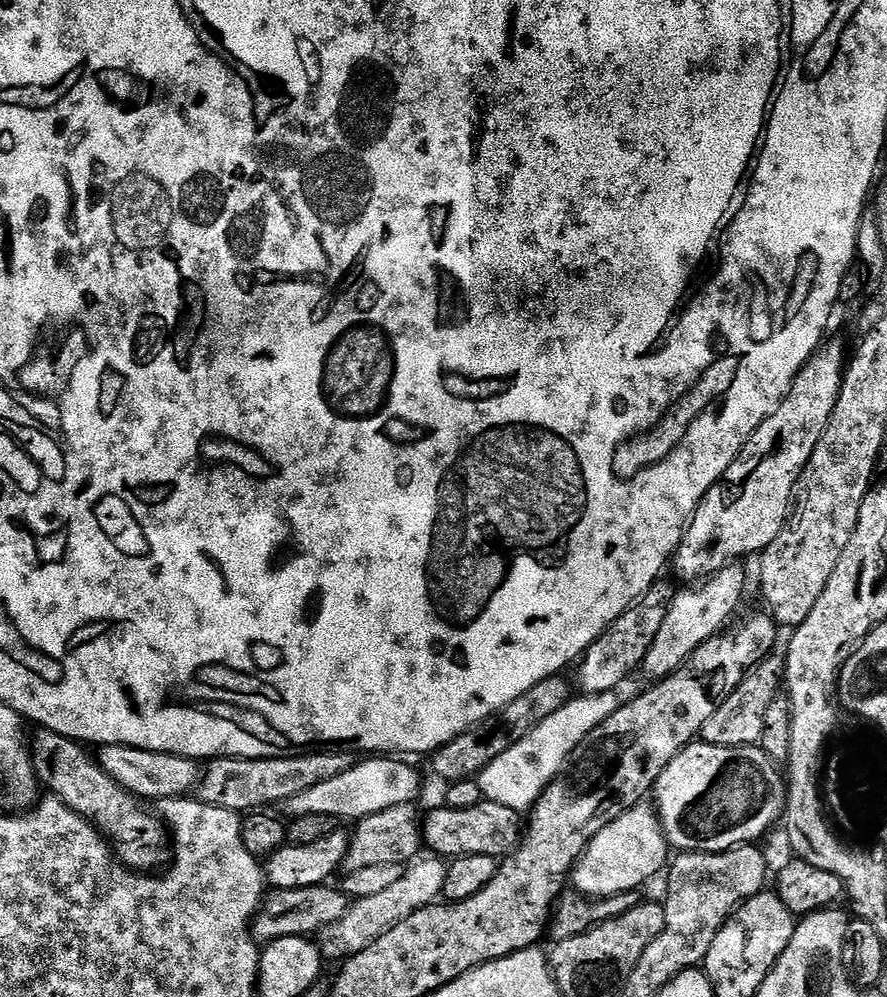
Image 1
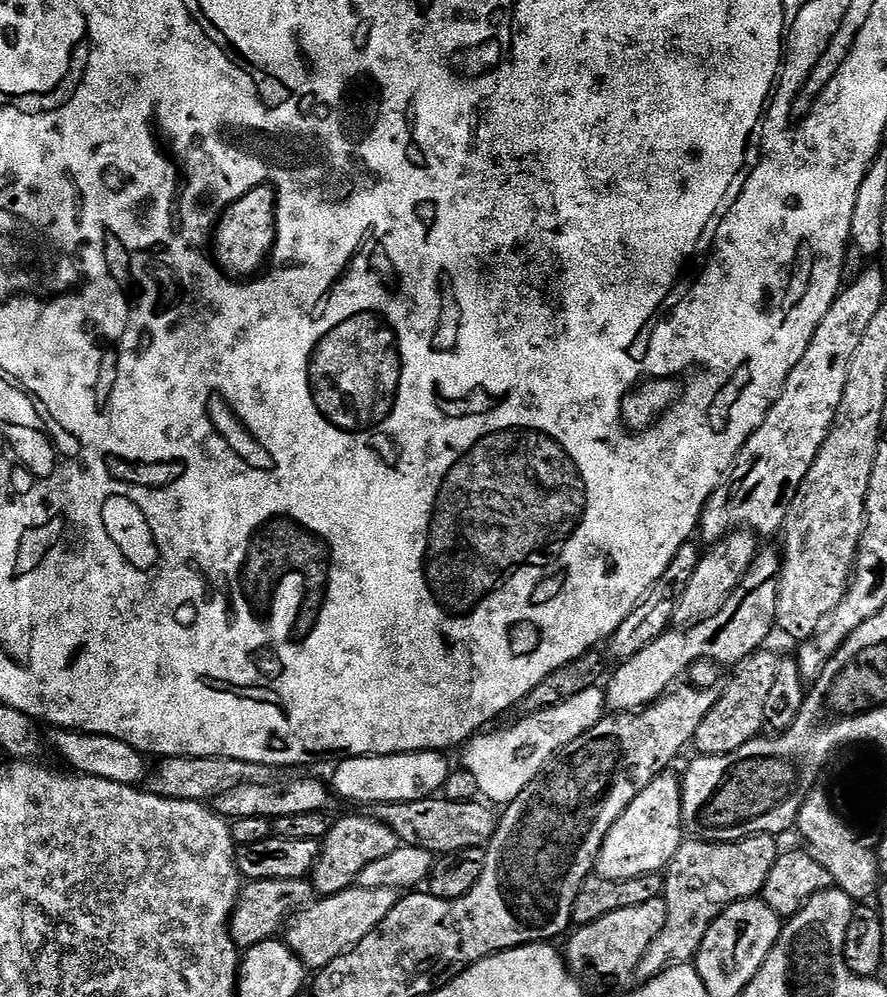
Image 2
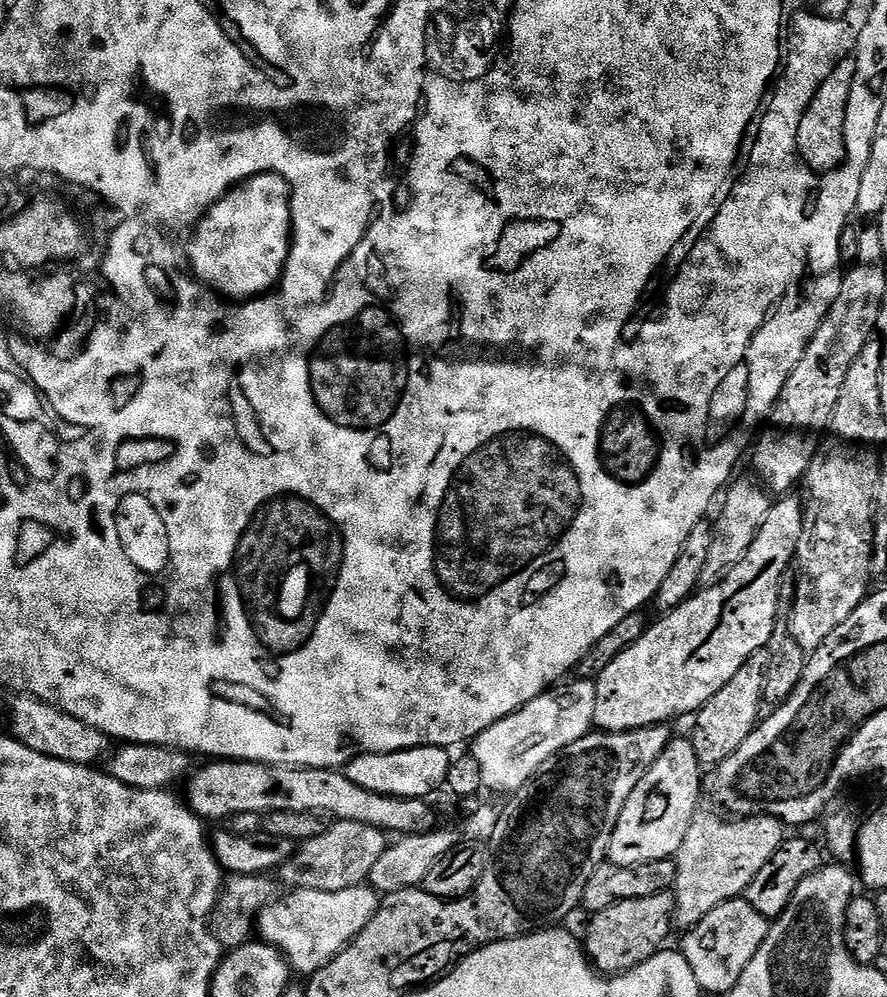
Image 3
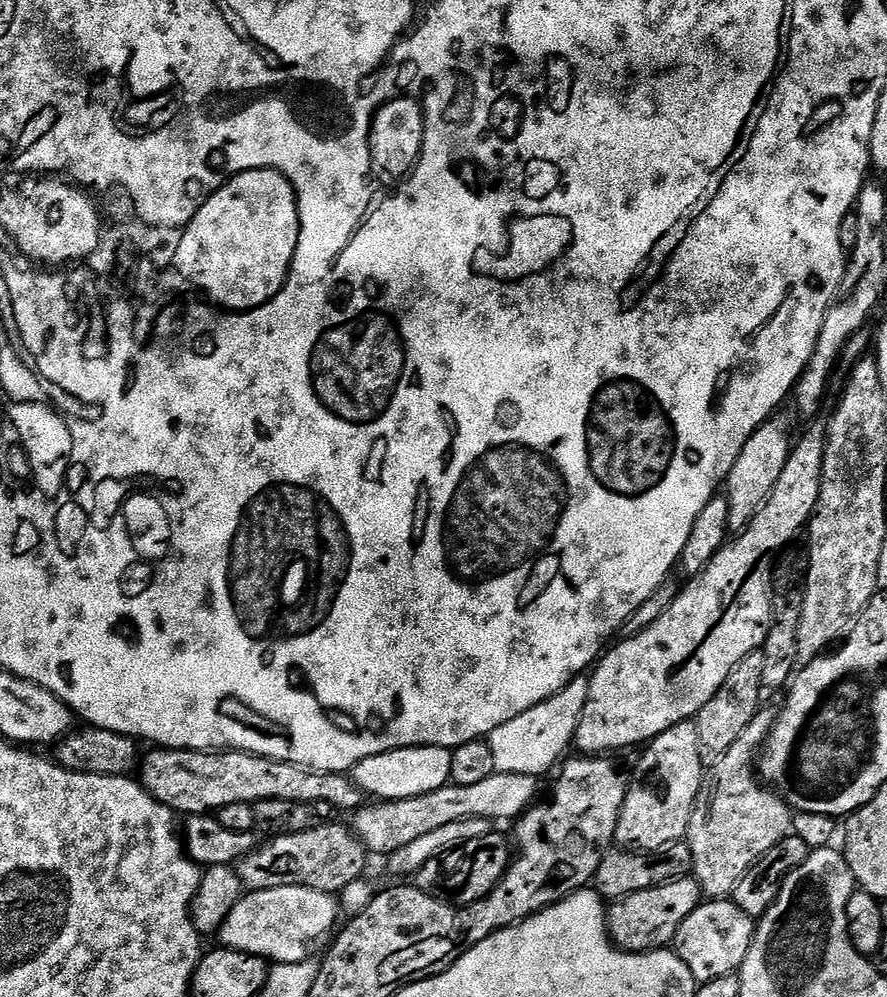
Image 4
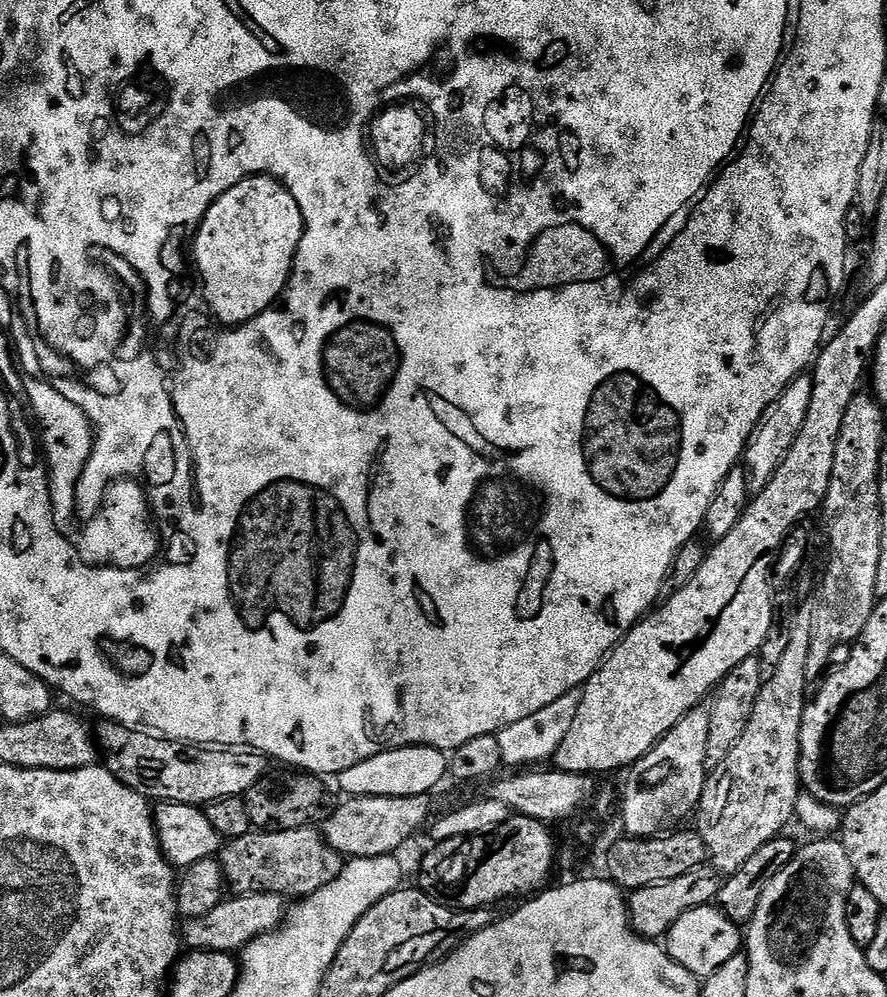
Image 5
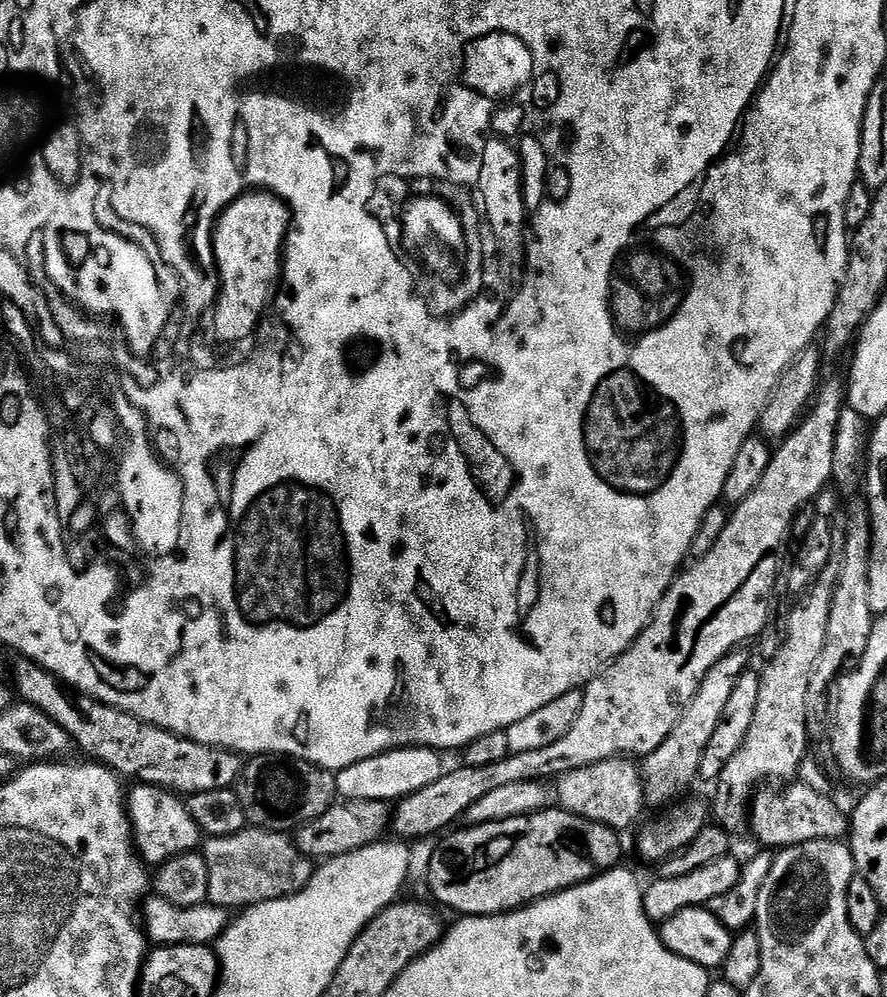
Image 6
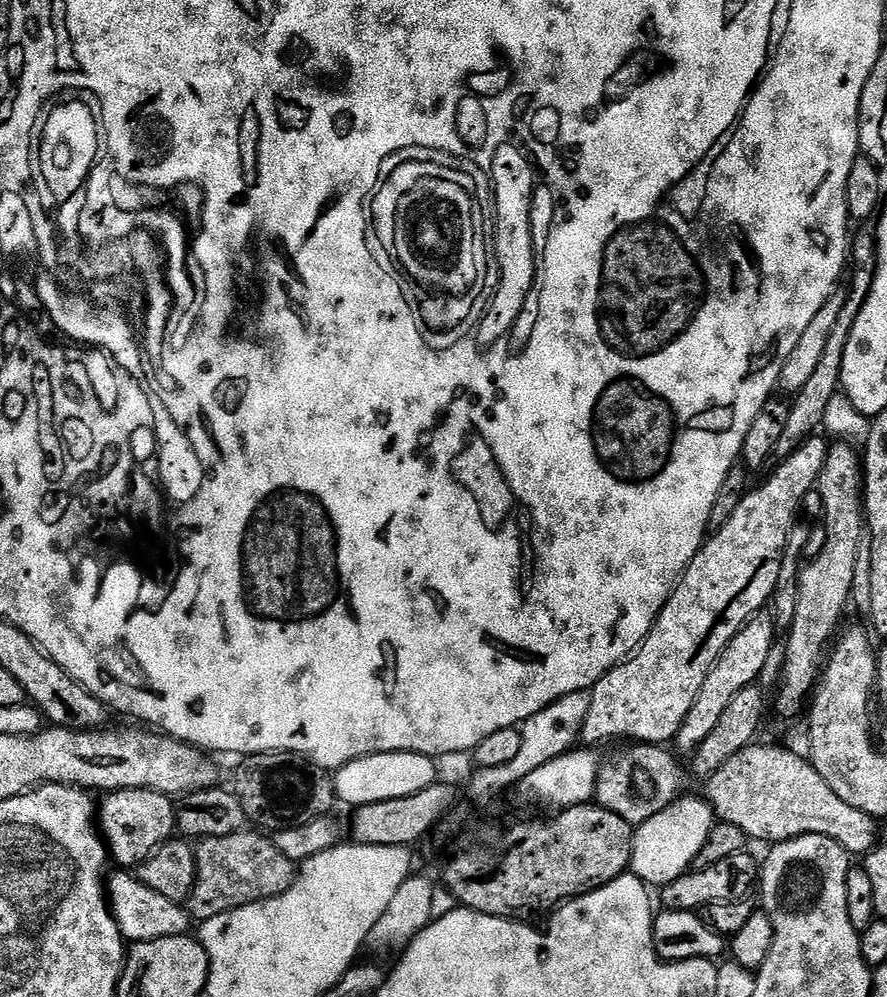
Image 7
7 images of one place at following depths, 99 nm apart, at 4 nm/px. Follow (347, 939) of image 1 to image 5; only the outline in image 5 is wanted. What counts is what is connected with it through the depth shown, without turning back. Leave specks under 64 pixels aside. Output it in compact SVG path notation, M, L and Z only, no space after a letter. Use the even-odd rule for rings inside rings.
M272 894L233 895L225 898L206 918L194 918L187 921L182 928L182 940L189 949L198 952L239 953L252 940L276 931L286 919L285 897Z

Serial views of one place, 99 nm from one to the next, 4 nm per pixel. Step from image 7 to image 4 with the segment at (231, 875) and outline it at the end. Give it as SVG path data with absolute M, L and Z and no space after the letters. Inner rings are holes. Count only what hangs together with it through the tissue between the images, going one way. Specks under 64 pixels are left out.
M317 823L315 828L305 832L295 832L289 836L274 836L267 841L269 844L261 843L255 852L244 857L238 865L241 885L248 892L258 890L274 890L274 886L306 886L310 890L322 890L333 894L343 893L350 882L361 879L365 875L364 867L370 861L370 853L356 836L351 827L344 824Z

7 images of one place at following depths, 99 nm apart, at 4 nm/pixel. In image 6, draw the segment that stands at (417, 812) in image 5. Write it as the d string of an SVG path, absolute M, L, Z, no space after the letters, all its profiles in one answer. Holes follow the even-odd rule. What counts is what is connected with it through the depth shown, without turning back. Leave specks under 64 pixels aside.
M344 800L332 804L322 818L306 822L294 839L302 854L313 861L333 860L383 841L387 837L384 835L389 835L393 811L393 805L387 800Z

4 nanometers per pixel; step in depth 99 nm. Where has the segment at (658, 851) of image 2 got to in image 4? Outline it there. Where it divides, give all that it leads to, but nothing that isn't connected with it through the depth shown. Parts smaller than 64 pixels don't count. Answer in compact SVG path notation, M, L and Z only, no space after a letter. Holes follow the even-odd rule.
M685 722L658 734L658 738L643 749L644 757L640 760L640 777L631 781L628 797L618 818L616 827L615 847L626 852L657 852L667 844L683 841L688 835L690 818L700 797L700 789L706 779L706 765L700 757L700 743L695 723Z

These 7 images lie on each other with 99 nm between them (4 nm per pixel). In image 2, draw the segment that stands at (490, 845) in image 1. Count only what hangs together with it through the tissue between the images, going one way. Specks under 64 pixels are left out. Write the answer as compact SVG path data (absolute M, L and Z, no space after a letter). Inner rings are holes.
M428 796L425 800L394 802L393 804L371 805L371 815L394 830L401 845L421 848L437 857L448 856L451 852L461 852L471 848L484 848L492 841L496 832L497 813L487 803L479 799L454 802Z

